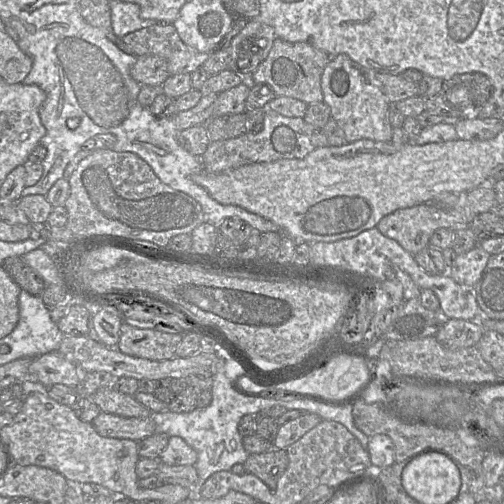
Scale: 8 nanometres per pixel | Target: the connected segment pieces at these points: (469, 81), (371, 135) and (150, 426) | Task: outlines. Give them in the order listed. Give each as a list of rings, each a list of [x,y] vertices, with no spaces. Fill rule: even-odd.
[[[467,72],[457,74],[450,79],[443,80],[442,93],[445,99],[447,91],[466,87],[468,100],[481,107],[491,97],[494,87],[490,79],[481,72]]]
[[[347,55],[331,57],[321,76],[323,102],[331,110],[331,117],[343,130],[346,143],[361,139],[390,142],[392,126],[389,121],[390,102],[382,90],[371,83],[368,71],[363,69]]]
[[[101,411],[91,424],[99,435],[110,438],[140,441],[155,433],[152,414],[146,418],[127,418]]]

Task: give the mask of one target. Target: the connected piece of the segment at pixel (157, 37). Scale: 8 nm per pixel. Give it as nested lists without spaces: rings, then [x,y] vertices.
[[[156,23],[127,34],[122,41],[132,49],[135,56],[155,55],[164,58],[170,76],[191,74],[202,66],[210,55],[186,45],[173,24]]]

